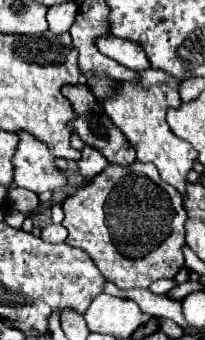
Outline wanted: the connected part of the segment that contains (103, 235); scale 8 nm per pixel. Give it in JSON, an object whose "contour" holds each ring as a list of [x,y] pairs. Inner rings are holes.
{"contour":[[[135,160],[129,166],[109,164],[101,174],[97,174],[73,196],[69,196],[61,208],[65,212],[65,220],[61,224],[69,232],[65,242],[73,248],[85,250],[95,262],[97,270],[121,290],[149,288],[149,284],[153,284],[155,280],[173,278],[185,264],[181,254],[181,246],[185,244],[187,220],[183,196],[177,194],[177,190],[167,182],[161,182],[157,168],[149,162]]]}

